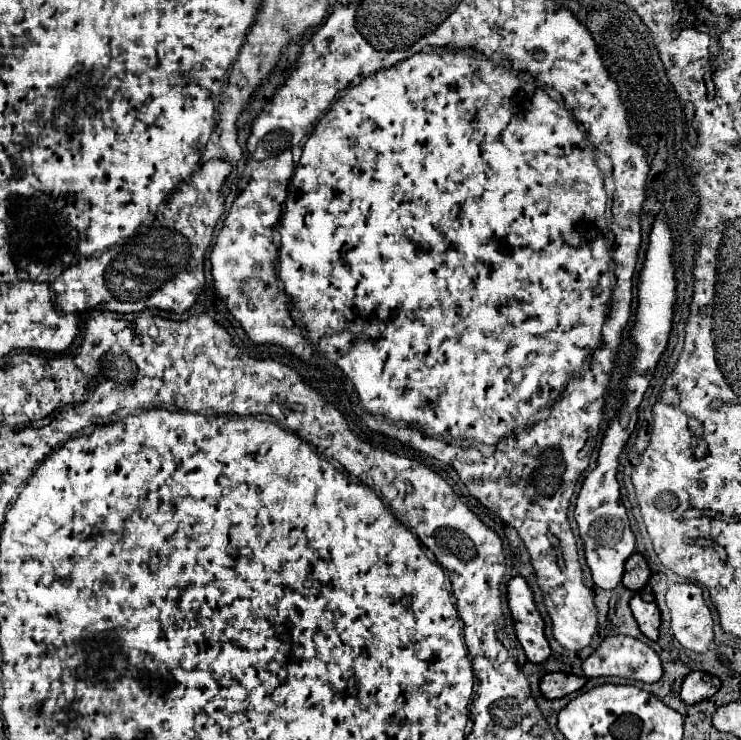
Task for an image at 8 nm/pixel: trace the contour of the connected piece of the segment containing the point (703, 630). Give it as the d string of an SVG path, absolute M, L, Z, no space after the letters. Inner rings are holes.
M671 583L667 589L667 607L671 611L671 631L675 639L695 653L707 651L709 643L713 641L713 619L711 611L703 601L703 591L695 583Z

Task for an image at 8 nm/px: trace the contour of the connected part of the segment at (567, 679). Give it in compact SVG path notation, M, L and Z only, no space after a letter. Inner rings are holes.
M547 673L541 679L541 693L547 699L561 699L569 693L579 691L587 683L585 677L579 675L567 675L567 673Z

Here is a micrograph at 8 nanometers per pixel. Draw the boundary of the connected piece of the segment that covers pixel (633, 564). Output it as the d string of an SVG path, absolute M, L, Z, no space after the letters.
M635 553L629 557L629 561L625 563L625 575L623 575L623 585L629 589L629 591L639 591L647 585L651 577L651 571L649 571L649 565L645 561L643 555Z

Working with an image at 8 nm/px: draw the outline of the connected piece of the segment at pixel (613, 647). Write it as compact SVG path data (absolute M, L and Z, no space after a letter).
M615 635L607 637L595 653L583 663L583 675L585 677L601 677L601 675L613 675L613 677L623 677L623 679L635 679L643 683L655 683L661 679L663 669L661 669L661 659L659 655L641 643L639 639L627 637L627 635Z

